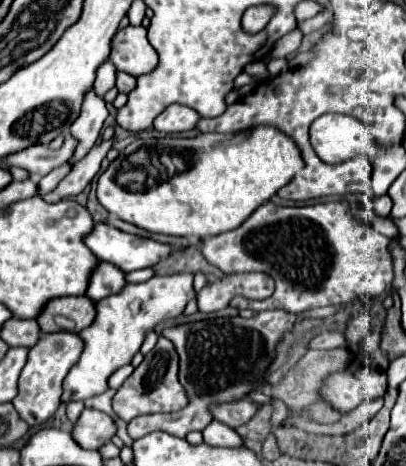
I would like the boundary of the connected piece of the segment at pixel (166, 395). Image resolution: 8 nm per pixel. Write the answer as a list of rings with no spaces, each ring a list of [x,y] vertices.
[[[161,335],[157,341],[157,347],[145,355],[143,363],[117,389],[117,393],[113,397],[113,411],[123,421],[131,421],[143,413],[181,411],[187,403],[189,403],[187,393],[185,393],[183,385],[179,383],[179,355],[177,355],[173,343]]]

